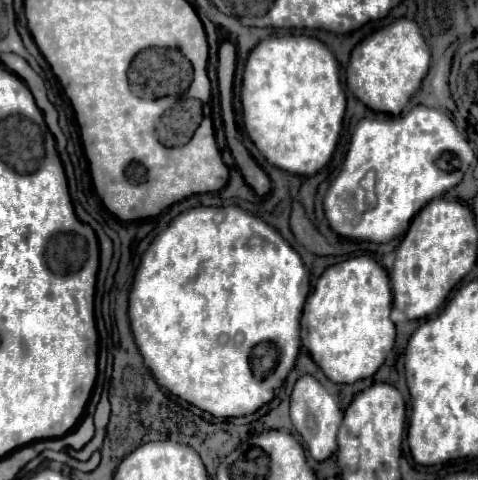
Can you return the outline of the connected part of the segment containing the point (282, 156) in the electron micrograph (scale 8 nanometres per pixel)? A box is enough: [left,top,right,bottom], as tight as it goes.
[242,35,346,175]

